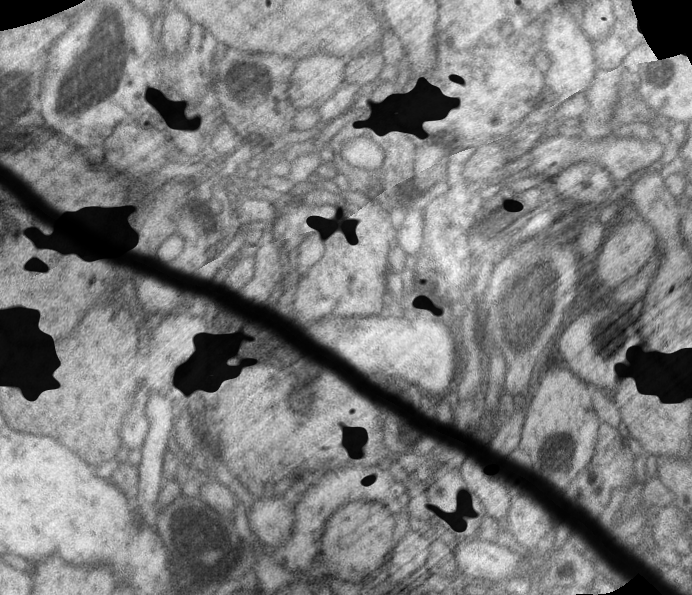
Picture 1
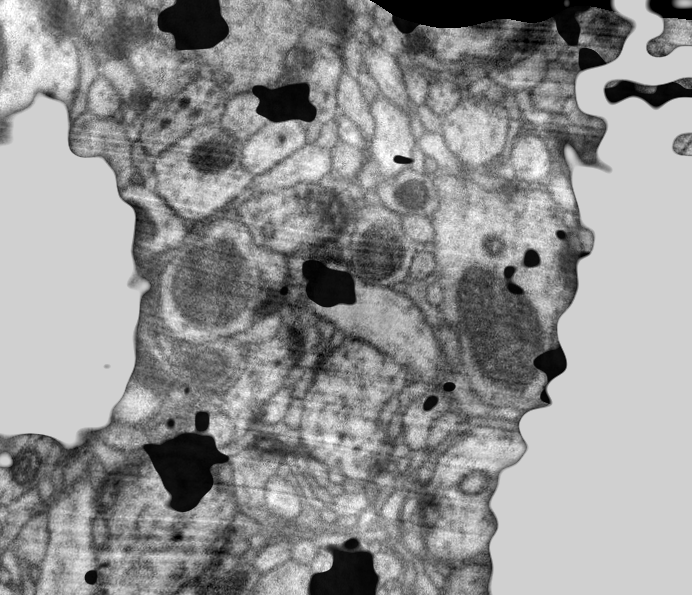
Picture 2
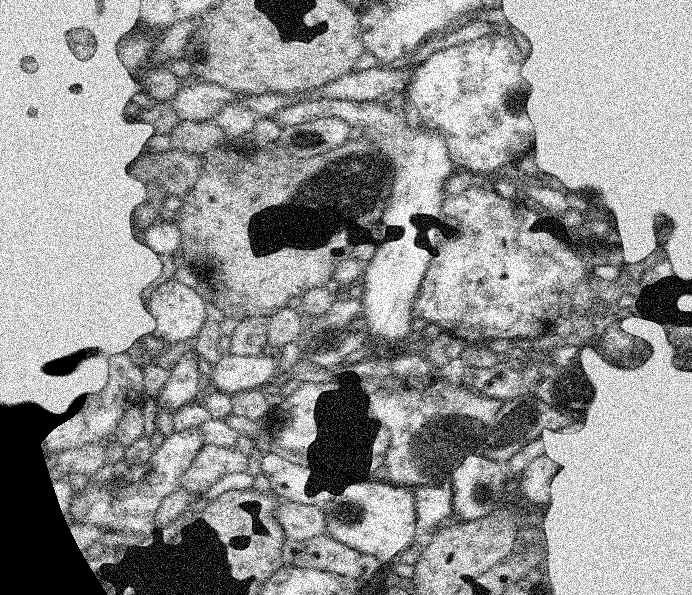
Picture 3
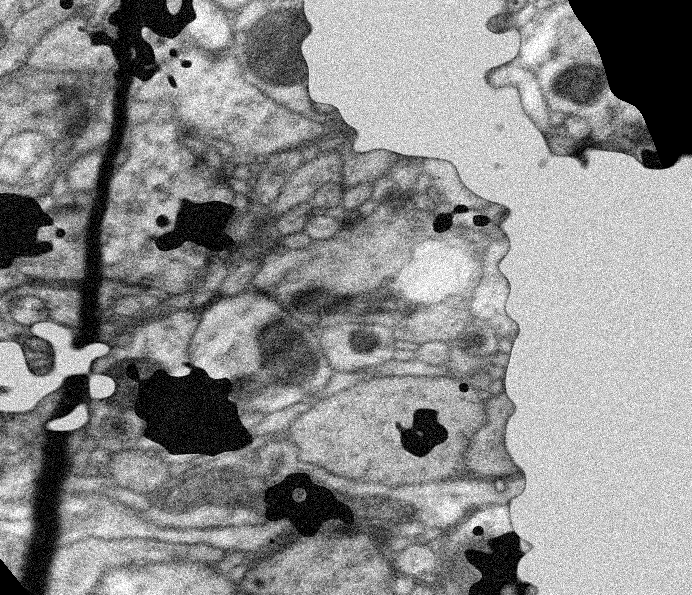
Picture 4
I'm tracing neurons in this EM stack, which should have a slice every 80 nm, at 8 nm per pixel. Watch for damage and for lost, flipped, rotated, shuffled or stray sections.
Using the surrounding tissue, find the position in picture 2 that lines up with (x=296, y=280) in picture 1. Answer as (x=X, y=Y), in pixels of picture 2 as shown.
(x=404, y=396)

